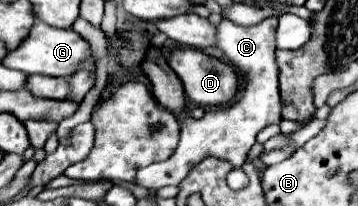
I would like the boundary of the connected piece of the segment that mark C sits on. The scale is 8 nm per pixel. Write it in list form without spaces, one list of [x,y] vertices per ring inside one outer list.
[[[266,17],[264,21],[242,27],[230,19],[222,19],[218,25],[218,47],[224,51],[226,61],[234,65],[242,77],[244,91],[238,93],[238,101],[224,107],[212,107],[198,121],[182,121],[182,135],[174,155],[162,163],[152,163],[136,173],[136,185],[146,189],[160,189],[166,185],[180,185],[188,171],[206,157],[218,157],[240,167],[246,161],[250,147],[256,143],[258,131],[270,123],[278,123],[280,117],[280,93],[278,93],[278,65],[276,65],[276,27],[278,17]]]

